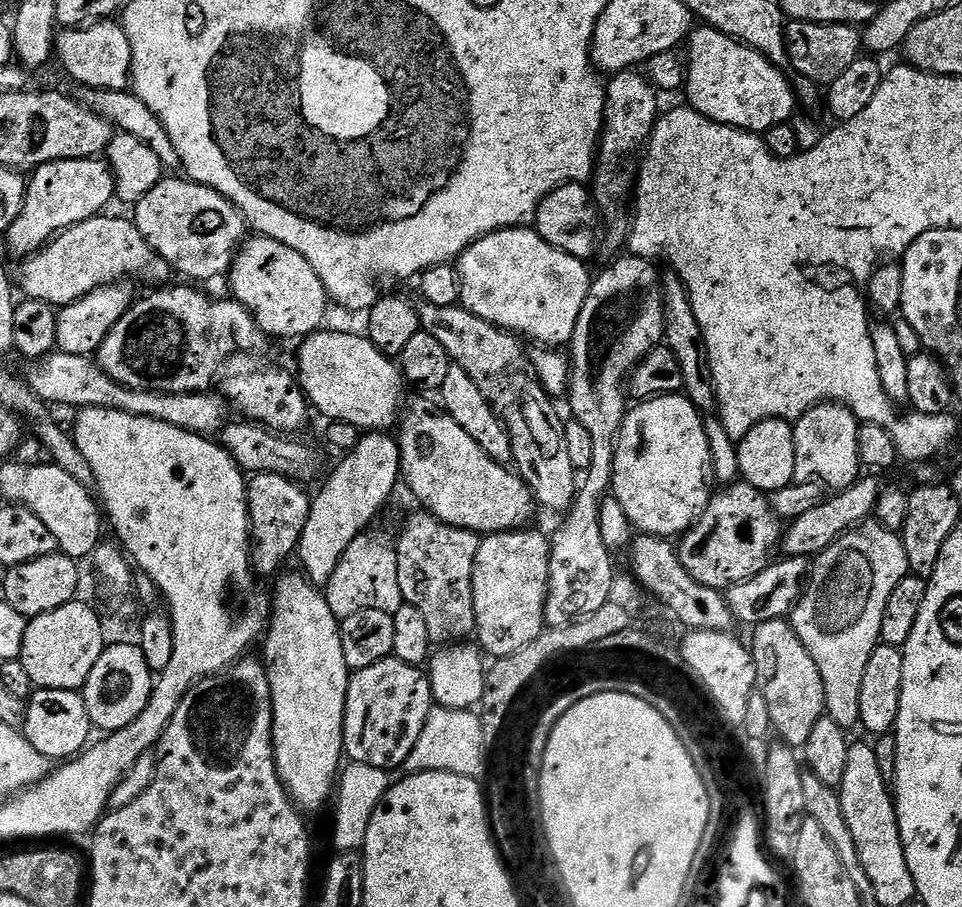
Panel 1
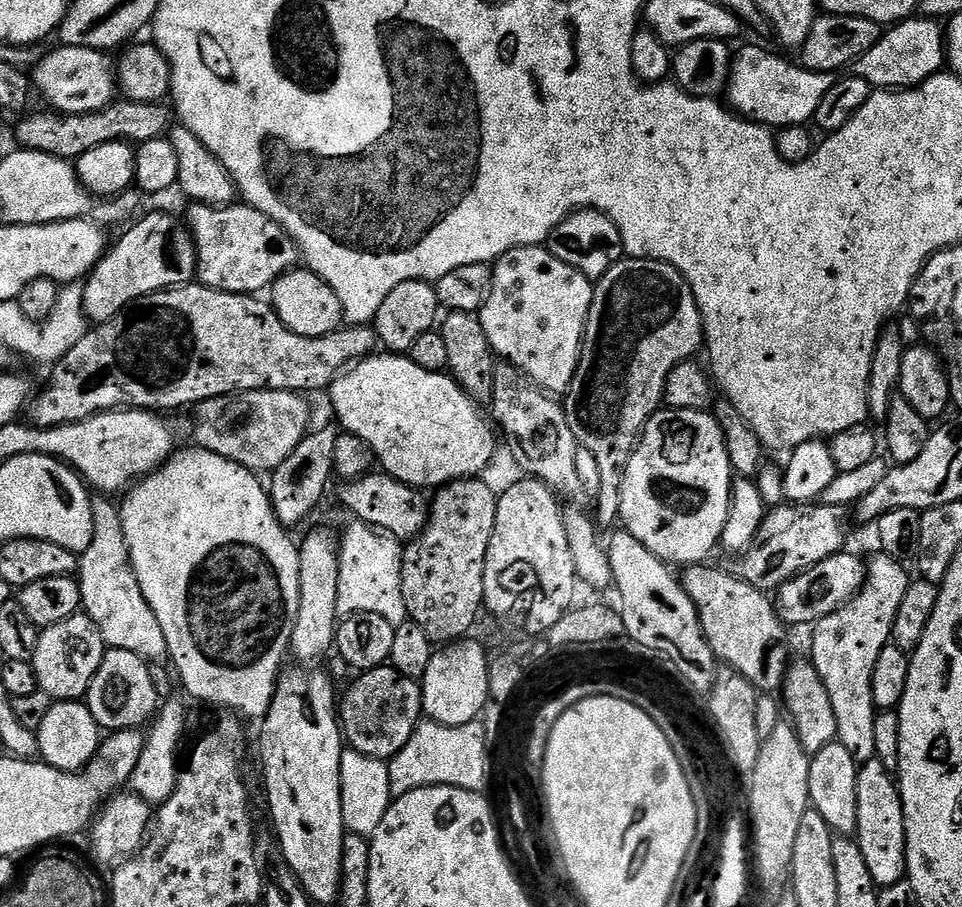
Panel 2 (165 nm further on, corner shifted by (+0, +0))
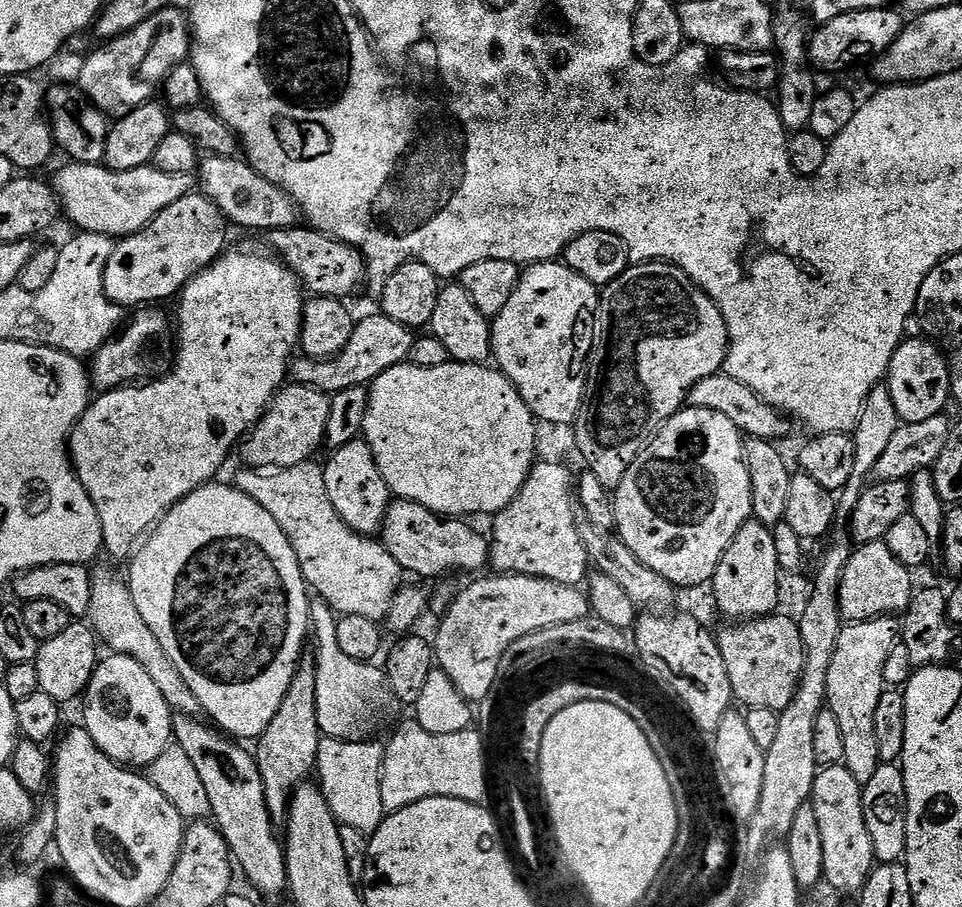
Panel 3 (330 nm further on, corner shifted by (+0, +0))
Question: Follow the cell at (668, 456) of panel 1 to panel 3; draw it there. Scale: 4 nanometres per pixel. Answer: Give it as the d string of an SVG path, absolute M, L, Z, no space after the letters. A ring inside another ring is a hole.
M683 407L679 412L674 413L667 422L660 427L660 431L652 437L652 441L645 446L642 454L634 458L630 470L626 470L626 478L614 489L614 503L616 505L616 527L620 540L634 555L638 562L650 566L650 570L655 570L662 574L677 589L696 588L699 584L707 585L712 579L714 570L718 570L718 562L722 562L722 554L734 542L734 534L742 530L742 526L752 519L752 503L750 502L750 476L746 474L746 462L744 461L744 441L739 428L730 422L730 418L725 418L722 414L714 414L714 410L698 410L697 408Z

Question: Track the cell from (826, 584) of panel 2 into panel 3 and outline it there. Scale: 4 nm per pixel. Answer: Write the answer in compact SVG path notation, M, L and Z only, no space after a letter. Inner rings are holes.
M883 540L861 544L846 562L846 570L840 583L840 619L850 624L861 624L867 620L877 620L880 616L895 617L903 614L912 601L914 585L913 573L890 550Z

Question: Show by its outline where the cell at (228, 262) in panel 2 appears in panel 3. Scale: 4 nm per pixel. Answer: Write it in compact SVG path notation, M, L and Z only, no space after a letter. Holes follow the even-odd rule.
M297 226L267 233L271 251L295 274L296 279L313 297L325 296L331 300L347 301L366 284L364 256L346 242L318 232L311 226Z

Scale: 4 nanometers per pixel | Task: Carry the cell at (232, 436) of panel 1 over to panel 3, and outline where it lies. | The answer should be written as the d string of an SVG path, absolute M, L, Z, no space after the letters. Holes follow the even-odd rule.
M399 498L393 499L388 506L382 529L382 543L390 550L390 558L398 562L405 573L413 572L416 576L444 576L447 572L476 572L479 568L488 568L490 564L490 540L487 535L475 532L470 525L460 518L445 518L436 512L426 510L418 502Z

